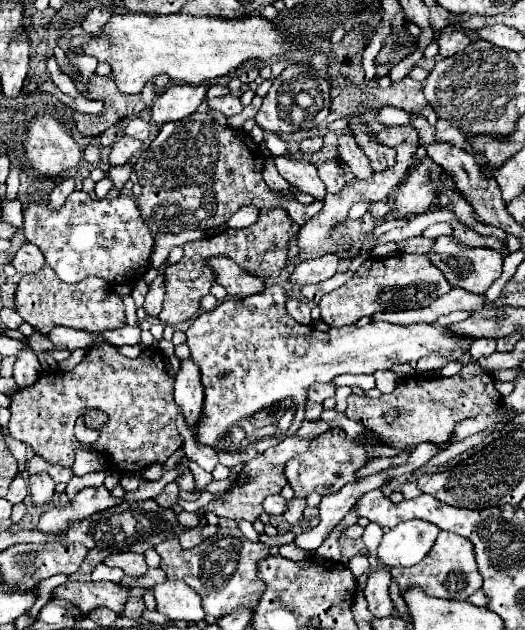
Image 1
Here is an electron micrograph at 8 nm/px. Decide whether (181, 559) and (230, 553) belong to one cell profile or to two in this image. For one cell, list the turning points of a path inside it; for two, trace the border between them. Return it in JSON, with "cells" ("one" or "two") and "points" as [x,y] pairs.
{"cells":"one","points":[[206,551]]}

